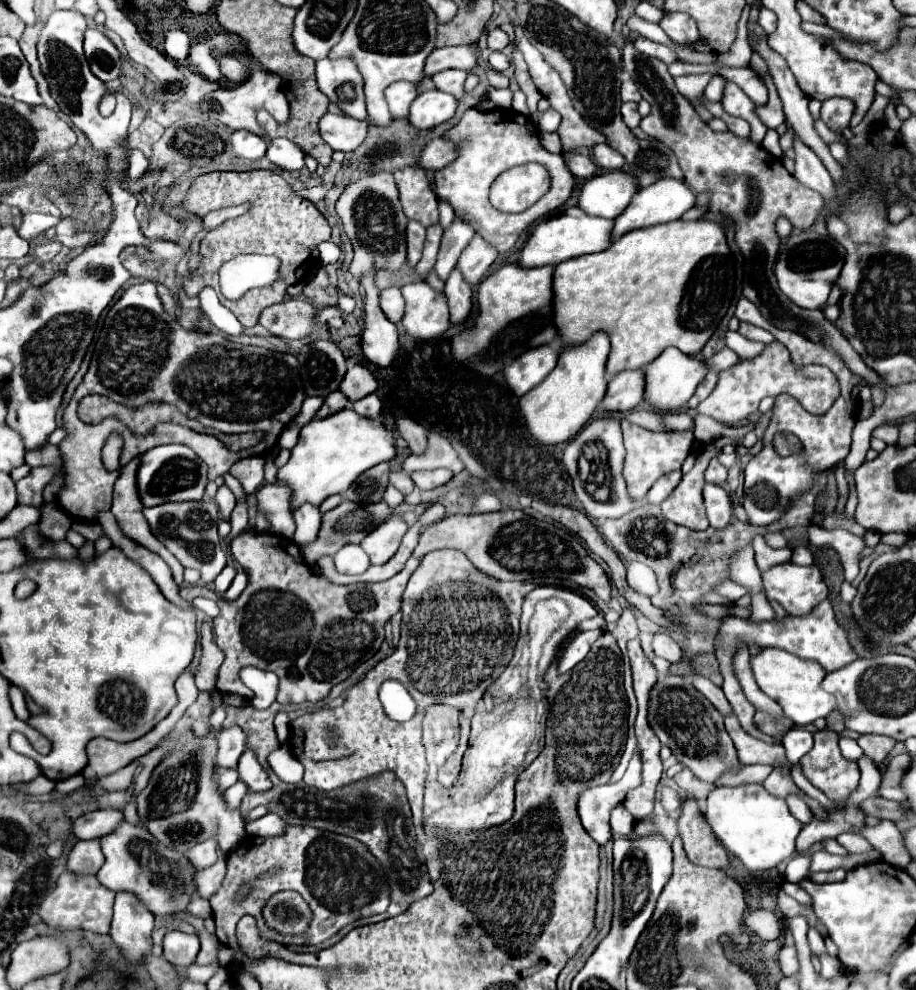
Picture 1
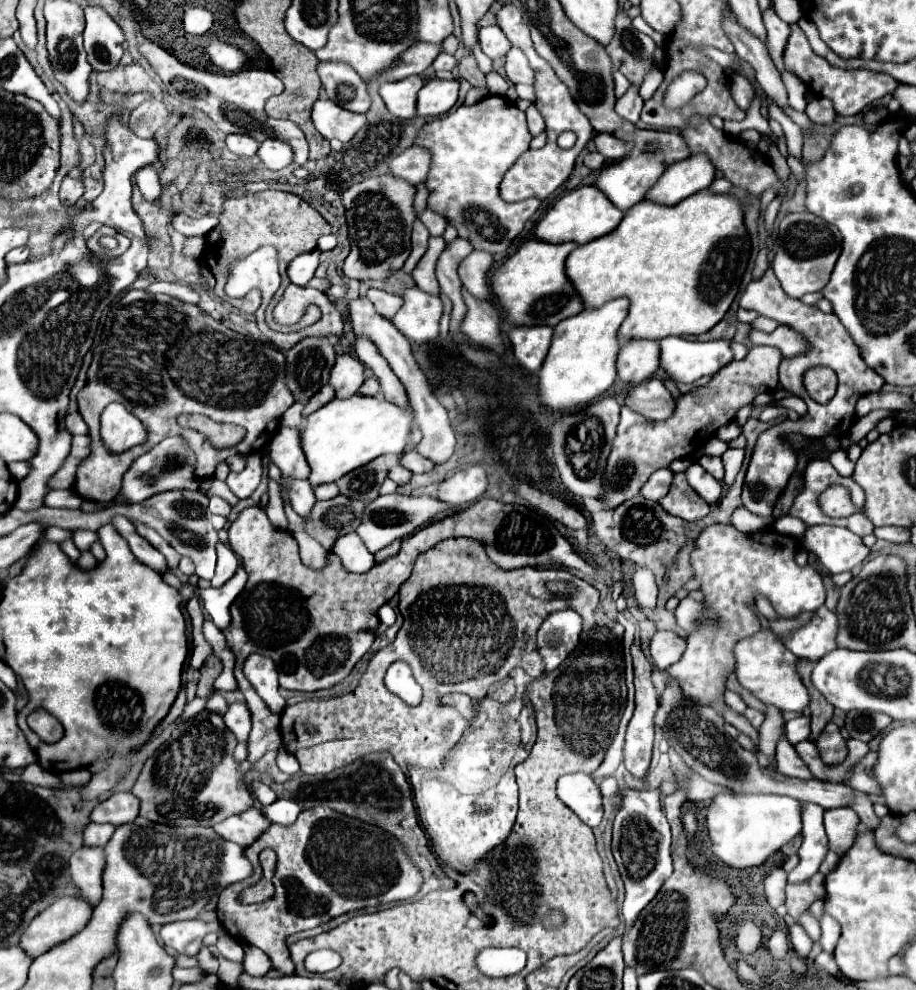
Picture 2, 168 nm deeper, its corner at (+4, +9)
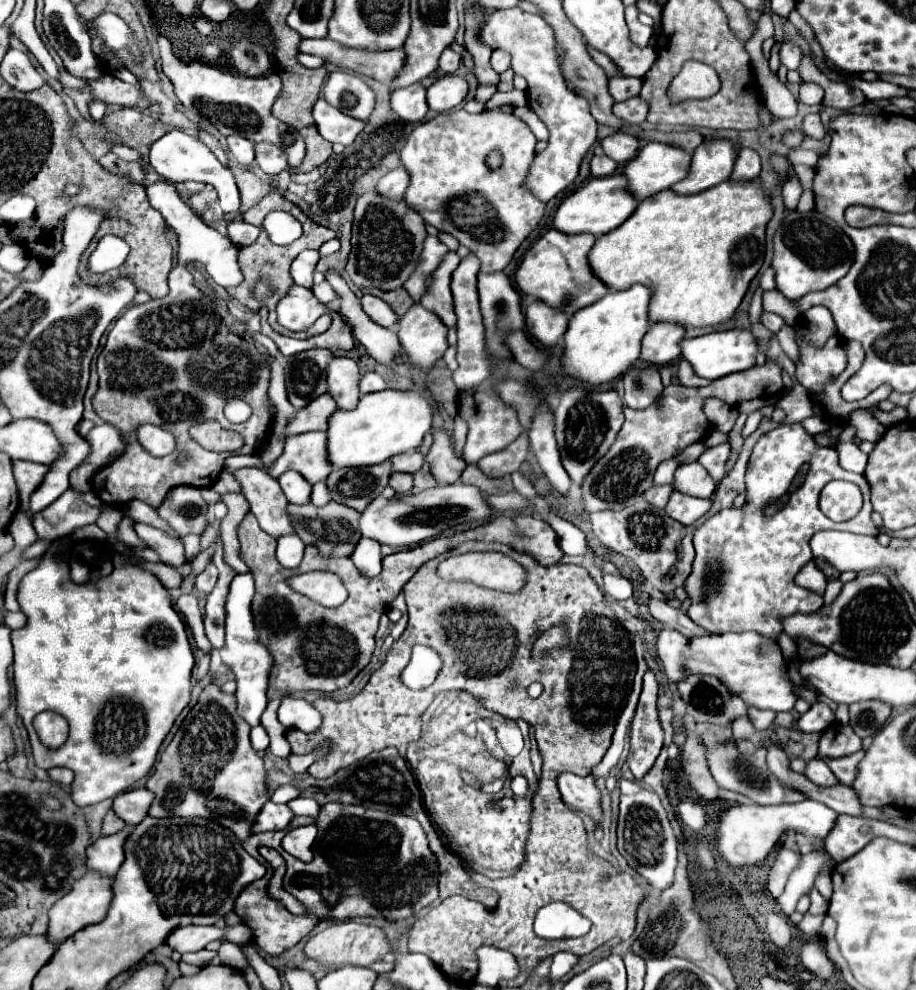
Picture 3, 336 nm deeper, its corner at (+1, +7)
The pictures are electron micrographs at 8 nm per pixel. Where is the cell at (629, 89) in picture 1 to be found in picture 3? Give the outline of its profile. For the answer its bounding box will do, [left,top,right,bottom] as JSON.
[609,77,643,101]

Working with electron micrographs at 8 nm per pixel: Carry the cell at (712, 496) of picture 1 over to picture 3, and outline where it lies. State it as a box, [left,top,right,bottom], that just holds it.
[673,461,717,497]

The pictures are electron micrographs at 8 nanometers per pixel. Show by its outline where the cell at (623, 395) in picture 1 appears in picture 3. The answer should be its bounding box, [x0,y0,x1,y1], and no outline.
[641,321,687,367]

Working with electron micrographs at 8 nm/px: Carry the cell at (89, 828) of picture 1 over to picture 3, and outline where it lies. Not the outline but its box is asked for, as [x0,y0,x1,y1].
[113,787,153,825]

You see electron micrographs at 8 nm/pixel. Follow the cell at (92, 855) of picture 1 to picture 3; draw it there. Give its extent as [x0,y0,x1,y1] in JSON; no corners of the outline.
[103,811,125,835]

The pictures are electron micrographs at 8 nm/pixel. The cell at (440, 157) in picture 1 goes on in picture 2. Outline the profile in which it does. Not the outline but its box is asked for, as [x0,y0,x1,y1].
[390,145,430,185]

